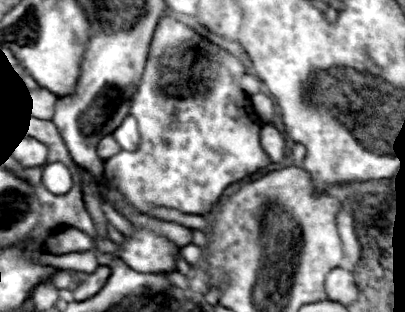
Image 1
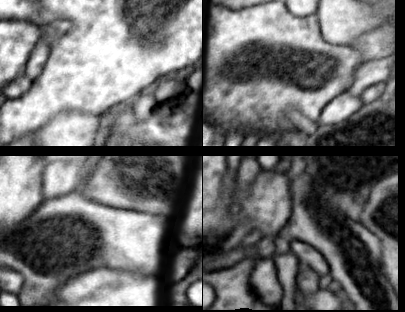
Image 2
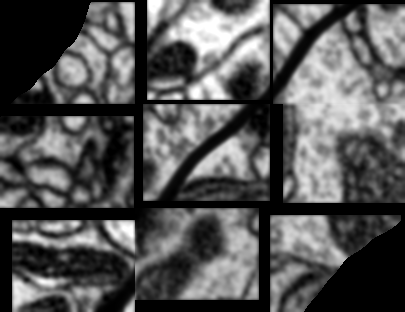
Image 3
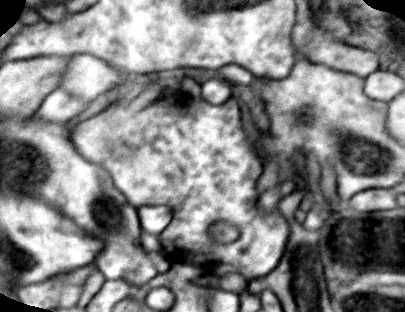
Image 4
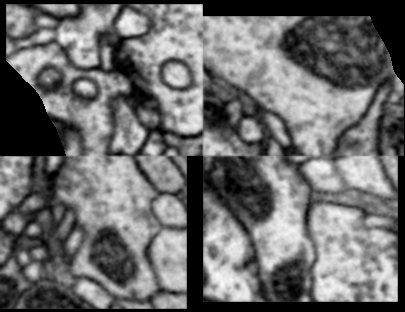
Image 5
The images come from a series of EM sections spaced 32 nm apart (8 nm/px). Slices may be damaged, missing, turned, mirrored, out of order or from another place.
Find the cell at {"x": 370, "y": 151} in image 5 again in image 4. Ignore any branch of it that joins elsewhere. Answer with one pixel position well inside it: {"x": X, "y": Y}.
{"x": 317, "y": 46}

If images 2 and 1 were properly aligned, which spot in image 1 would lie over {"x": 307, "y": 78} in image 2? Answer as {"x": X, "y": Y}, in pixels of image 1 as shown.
{"x": 262, "y": 293}

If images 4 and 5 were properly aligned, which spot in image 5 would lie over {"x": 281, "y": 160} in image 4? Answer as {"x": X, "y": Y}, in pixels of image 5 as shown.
{"x": 43, "y": 204}

